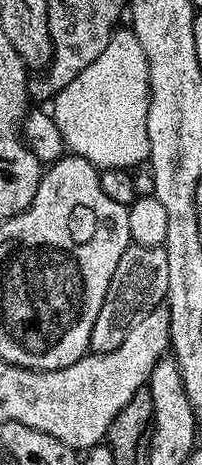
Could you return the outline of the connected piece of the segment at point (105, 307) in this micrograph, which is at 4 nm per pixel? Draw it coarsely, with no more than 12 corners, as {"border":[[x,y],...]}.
{"border":[[166,250],[118,258],[89,349],[109,352],[168,295]]}

